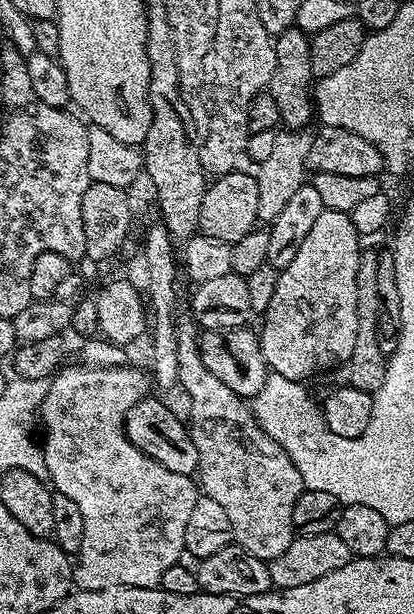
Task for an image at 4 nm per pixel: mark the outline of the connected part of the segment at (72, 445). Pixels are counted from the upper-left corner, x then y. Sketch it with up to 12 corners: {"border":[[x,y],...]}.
{"border":[[62,366],[39,423],[76,586],[160,588],[199,494],[129,440],[142,368]]}

